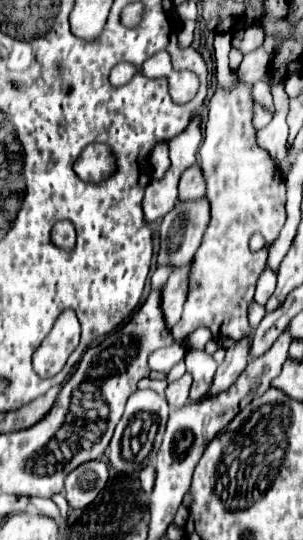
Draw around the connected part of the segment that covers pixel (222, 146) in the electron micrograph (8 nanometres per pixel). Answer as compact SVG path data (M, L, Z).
M237 78L231 90L217 88L209 100L209 118L205 128L205 140L199 148L199 166L207 184L205 198L209 200L209 206L211 206L211 218L203 234L201 246L191 262L189 292L187 292L183 316L171 328L173 340L177 344L185 344L185 338L199 326L207 326L215 336L225 336L235 340L243 340L251 336L253 332L247 322L247 308L253 302L255 284L261 272L265 270L267 250L263 248L253 252L249 248L249 238L253 234L261 234L267 242L271 242L281 232L285 224L285 182L283 178L279 178L279 168L273 162L273 158L255 142L255 126L251 122L253 118L251 104L253 104L251 86L241 84Z

